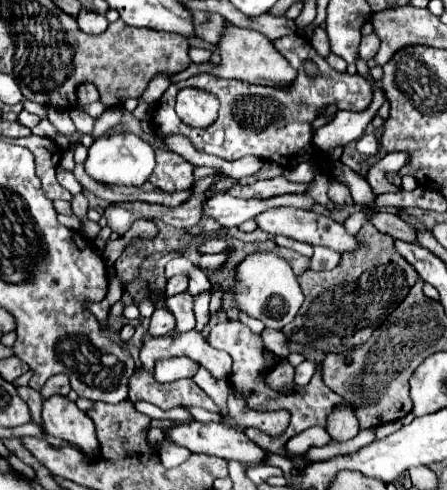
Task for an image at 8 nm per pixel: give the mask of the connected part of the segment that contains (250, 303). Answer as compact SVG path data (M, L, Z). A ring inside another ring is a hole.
M272 251L250 253L250 255L246 255L244 261L240 261L236 265L232 293L234 293L234 307L240 313L260 319L268 329L278 329L278 331L294 319L294 315L298 313L298 309L304 301L302 289L298 285L298 279L290 267L290 263Z

